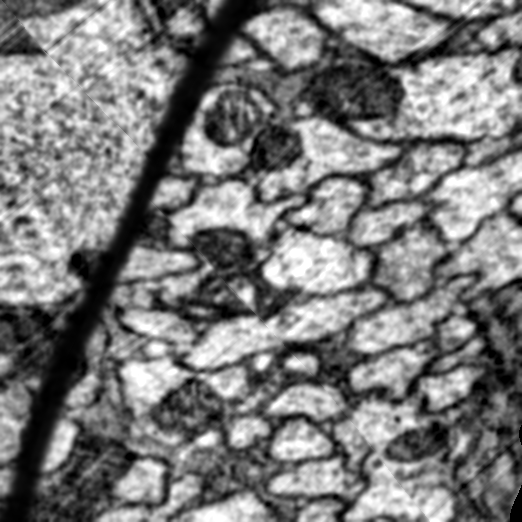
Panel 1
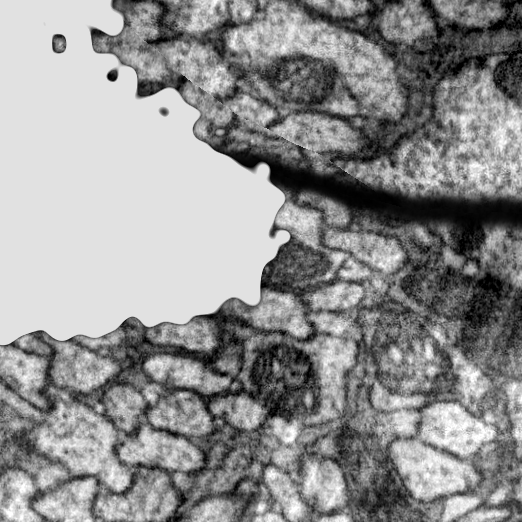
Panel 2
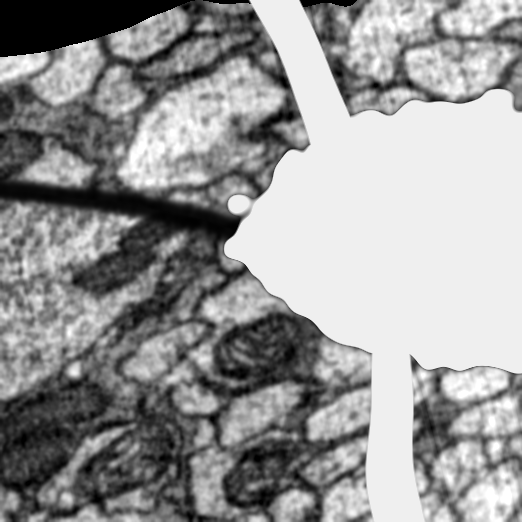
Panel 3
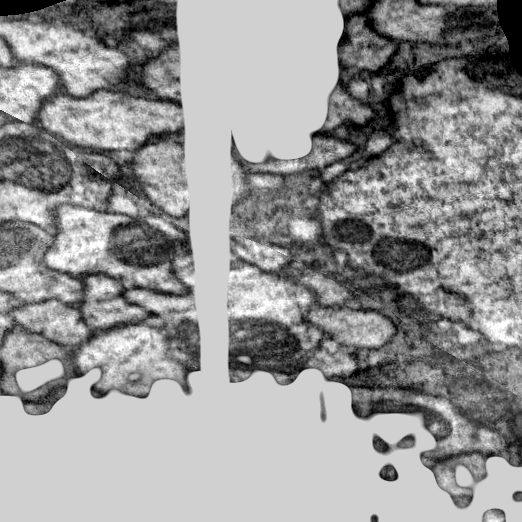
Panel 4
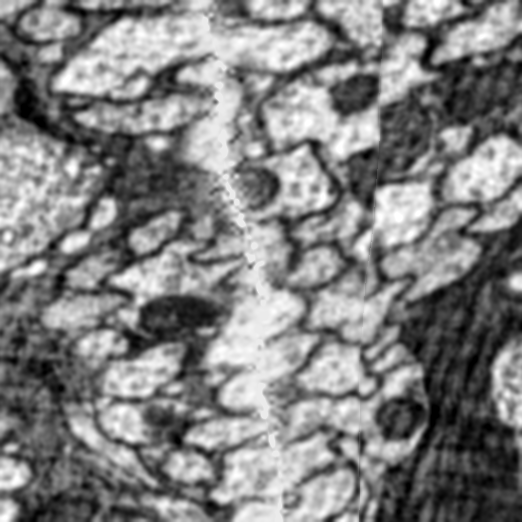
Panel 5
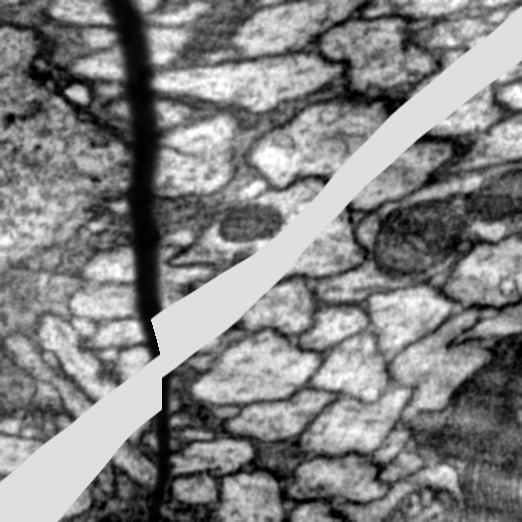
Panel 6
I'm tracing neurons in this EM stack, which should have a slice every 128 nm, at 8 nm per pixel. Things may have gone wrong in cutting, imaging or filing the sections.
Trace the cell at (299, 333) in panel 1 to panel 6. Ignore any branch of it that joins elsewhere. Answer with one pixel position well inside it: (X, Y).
(278, 420)

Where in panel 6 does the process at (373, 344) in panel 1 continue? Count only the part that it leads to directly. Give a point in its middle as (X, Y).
(346, 427)

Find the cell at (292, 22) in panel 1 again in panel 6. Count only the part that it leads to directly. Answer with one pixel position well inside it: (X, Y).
(197, 162)

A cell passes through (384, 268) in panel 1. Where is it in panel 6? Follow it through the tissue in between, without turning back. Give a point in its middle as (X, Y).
(355, 366)

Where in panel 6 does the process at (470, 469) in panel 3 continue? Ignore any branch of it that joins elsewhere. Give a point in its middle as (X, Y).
(314, 519)

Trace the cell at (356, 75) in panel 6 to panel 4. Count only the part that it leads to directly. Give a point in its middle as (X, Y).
(5, 97)

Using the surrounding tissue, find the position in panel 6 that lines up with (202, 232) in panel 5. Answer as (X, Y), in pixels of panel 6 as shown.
(207, 237)

